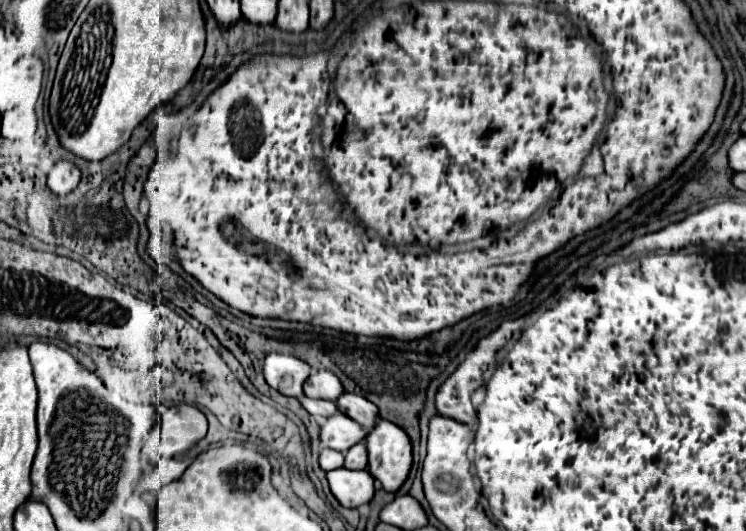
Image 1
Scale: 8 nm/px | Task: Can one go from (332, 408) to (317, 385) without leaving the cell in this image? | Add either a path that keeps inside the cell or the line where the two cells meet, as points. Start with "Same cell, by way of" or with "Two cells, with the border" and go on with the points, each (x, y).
Two cells, with the border (304, 395), (306, 395), (308, 398), (313, 398), (316, 400), (336, 401)

